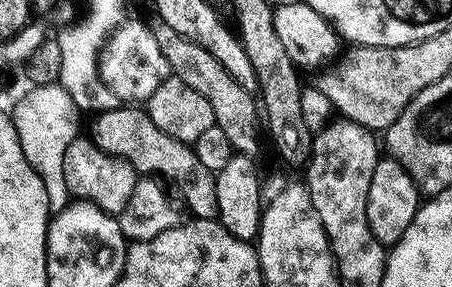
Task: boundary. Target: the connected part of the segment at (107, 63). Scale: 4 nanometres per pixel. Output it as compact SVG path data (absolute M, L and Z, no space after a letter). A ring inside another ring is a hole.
M126 19L109 34L101 55L97 59L97 70L102 83L110 89L121 103L144 103L149 96L170 77L169 64L163 59L163 51L159 51L159 43L155 43L155 35L148 24Z

